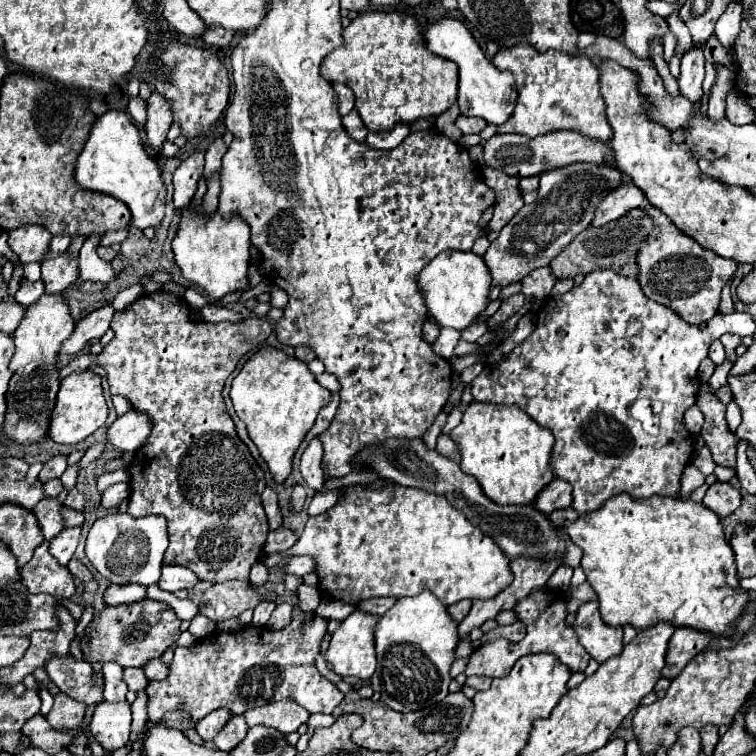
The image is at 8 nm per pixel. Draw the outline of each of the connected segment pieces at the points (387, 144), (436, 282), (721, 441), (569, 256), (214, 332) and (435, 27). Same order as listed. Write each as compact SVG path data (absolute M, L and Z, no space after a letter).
M397 123L391 131L379 131L379 133L369 133L367 135L367 145L375 149L393 149L399 145L407 135L409 135L409 125L407 123Z
M443 251L423 271L419 271L419 291L423 293L427 313L445 327L463 331L487 307L491 275L483 259L473 251Z
M707 383L701 385L701 395L697 399L697 407L705 415L701 437L705 439L709 451L713 455L713 461L717 465L735 469L739 437L727 429L725 407L713 393L709 393L709 385Z
M635 209L627 215L623 215L619 221L611 221L603 227L593 227L589 225L587 229L583 229L577 237L573 237L571 245L567 245L551 263L551 273L553 277L561 279L561 277L575 277L577 273L591 273L595 269L613 269L625 277L637 277L637 265L635 265L635 257L637 257L637 247L639 241L643 241L647 237L647 233L651 231L653 221L649 217L645 217L643 209Z
M155 291L155 293L147 293L147 295L141 295L135 303L131 303L129 307L125 307L123 311L117 311L113 315L113 321L111 321L111 329L115 331L115 337L111 339L109 345L105 345L103 353L101 355L79 355L75 357L69 365L65 365L61 371L59 371L59 379L65 379L67 375L71 373L79 373L79 371L85 371L91 363L97 363L101 365L105 371L107 371L107 381L109 381L109 389L111 389L111 395L123 395L125 399L131 401L131 405L141 411L141 413L147 413L151 419L153 419L153 431L151 431L151 437L147 439L147 445L143 445L143 449L139 449L139 453L135 453L135 459L129 467L129 473L131 473L131 499L129 499L129 513L133 517L143 517L143 515L163 515L167 519L167 531L169 531L169 547L165 551L165 563L167 565L183 565L183 567L189 567L197 577L199 581L209 581L209 583L223 583L223 581L229 581L229 579L239 579L239 581L249 581L249 573L251 573L251 567L259 561L261 553L263 553L263 545L265 545L265 539L267 539L267 533L269 533L269 523L267 523L267 515L263 511L263 505L261 505L261 493L265 489L265 473L261 471L261 467L255 463L255 459L249 455L249 449L247 445L237 437L235 433L235 425L231 421L231 417L227 415L227 409L225 409L225 401L221 397L221 391L223 391L223 385L225 385L225 379L235 371L237 363L241 361L241 357L249 351L253 351L255 347L259 347L259 343L263 343L269 335L271 335L271 325L267 319L259 319L259 317L251 317L251 319L245 319L243 323L229 323L229 321L223 321L223 323L207 323L207 321L201 321L201 319L193 319L191 317L191 307L189 303L183 299L183 297L177 297L173 293L167 293L167 291Z
M441 19L425 27L425 41L431 53L451 59L459 65L459 109L467 117L481 117L487 123L503 125L515 109L517 103L517 85L509 71L499 71L489 59L485 59L479 43L473 39L469 29L457 19Z

